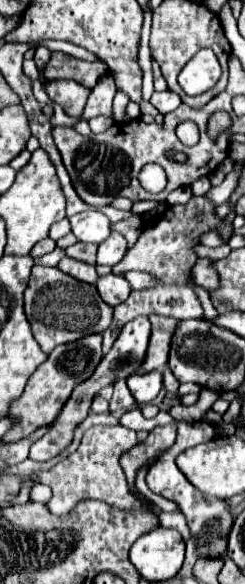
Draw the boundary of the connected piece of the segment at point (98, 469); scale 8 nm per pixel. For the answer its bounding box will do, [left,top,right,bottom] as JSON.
[31,425,141,515]

